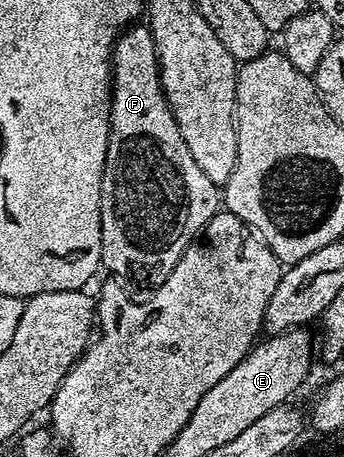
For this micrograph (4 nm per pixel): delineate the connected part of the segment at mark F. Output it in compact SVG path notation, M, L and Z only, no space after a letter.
M131 25L119 35L110 52L110 132L108 133L108 149L104 161L104 173L102 174L102 196L100 197L100 217L102 218L102 262L103 268L110 270L109 274L123 284L131 283L134 287L143 287L146 293L158 290L164 281L168 281L168 273L176 269L176 261L180 261L182 254L189 249L190 244L195 242L205 231L208 221L220 210L220 189L217 184L208 181L192 161L192 153L188 153L188 145L184 145L184 137L180 137L180 129L174 120L174 112L166 101L166 95L162 92L162 78L158 73L158 54L154 45L154 38L149 27L145 25Z

